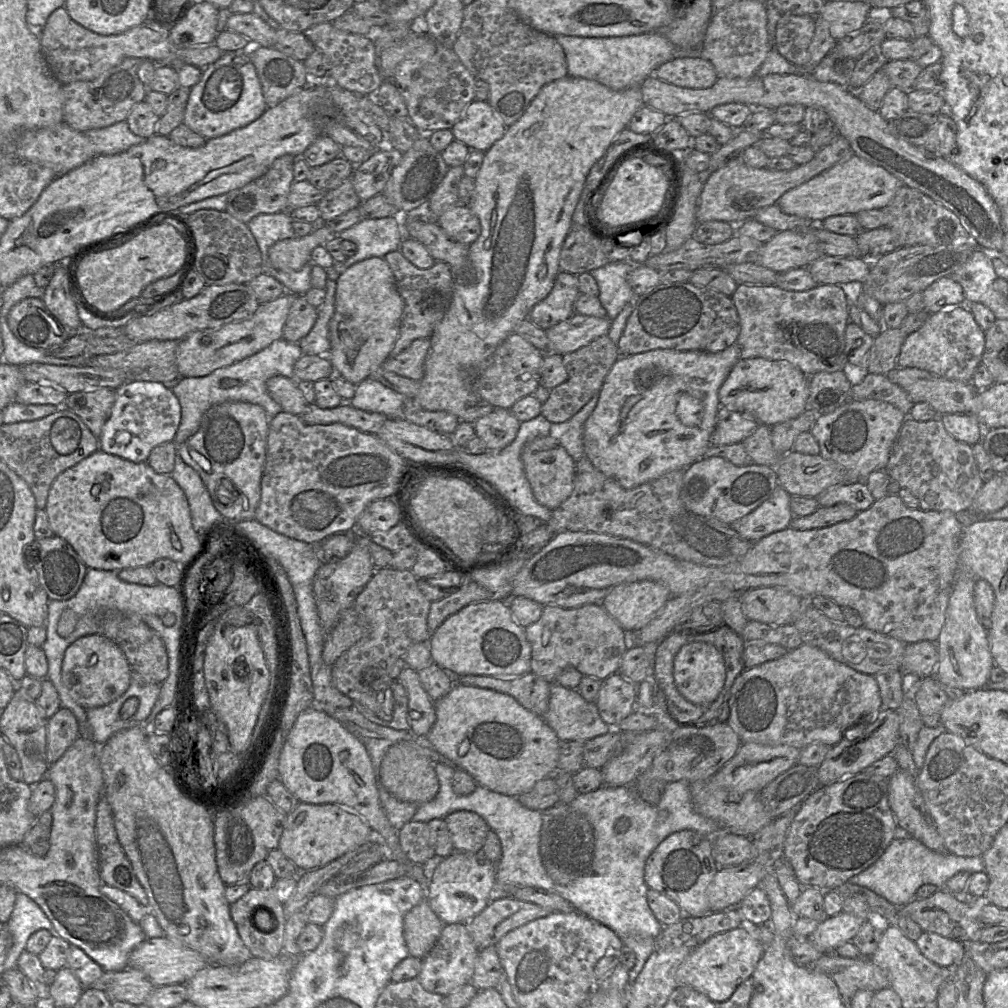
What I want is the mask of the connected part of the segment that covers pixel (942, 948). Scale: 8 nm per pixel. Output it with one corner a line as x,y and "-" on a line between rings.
923,932
915,943
928,960
944,969
955,967
967,955
964,943
931,932

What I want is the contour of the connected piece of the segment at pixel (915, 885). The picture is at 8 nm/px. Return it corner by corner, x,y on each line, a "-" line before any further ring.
899,828
897,837
892,840
881,857
848,882
866,887
901,908
913,900
917,890
925,884
936,885
940,889
959,872
973,874
984,871
985,863
982,856
961,857
949,852
935,852

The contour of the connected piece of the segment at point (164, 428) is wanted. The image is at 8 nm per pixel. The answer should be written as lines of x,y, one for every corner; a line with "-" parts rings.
128,381
115,389
115,393
110,416
98,437
100,450
133,463
144,463
154,447
174,441
181,420
181,406
171,389
157,382

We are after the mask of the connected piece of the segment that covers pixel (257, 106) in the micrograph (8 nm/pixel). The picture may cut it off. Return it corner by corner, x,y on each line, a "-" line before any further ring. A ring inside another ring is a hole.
248,51
225,52
216,62
202,69
200,81
190,89
183,124
209,140
247,126
267,108

